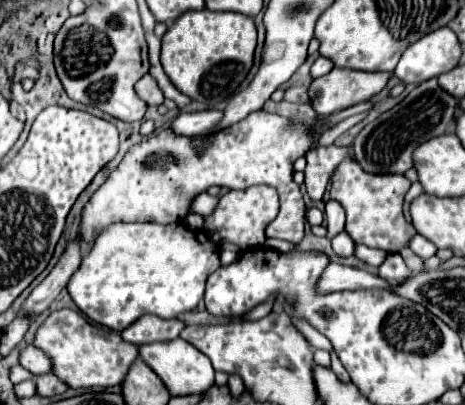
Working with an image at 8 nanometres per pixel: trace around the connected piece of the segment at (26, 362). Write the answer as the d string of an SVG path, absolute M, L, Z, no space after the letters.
M26 346L20 354L20 364L24 368L28 368L32 374L46 374L52 372L52 358L48 354L44 354L40 348L36 346Z

